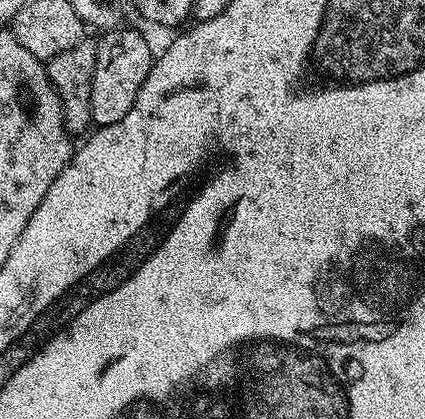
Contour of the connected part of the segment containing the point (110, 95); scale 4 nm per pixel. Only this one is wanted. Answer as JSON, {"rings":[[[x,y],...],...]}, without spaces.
{"rings":[[[114,27],[102,32],[96,38],[95,75],[91,79],[91,115],[92,124],[100,127],[119,123],[127,111],[135,103],[135,95],[139,95],[139,87],[143,87],[143,79],[151,71],[155,60],[155,49],[137,29],[121,29]]]}

